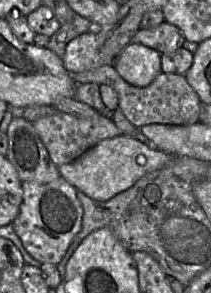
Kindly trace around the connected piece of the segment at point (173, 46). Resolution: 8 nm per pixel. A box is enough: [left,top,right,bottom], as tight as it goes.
[132,21,185,54]

